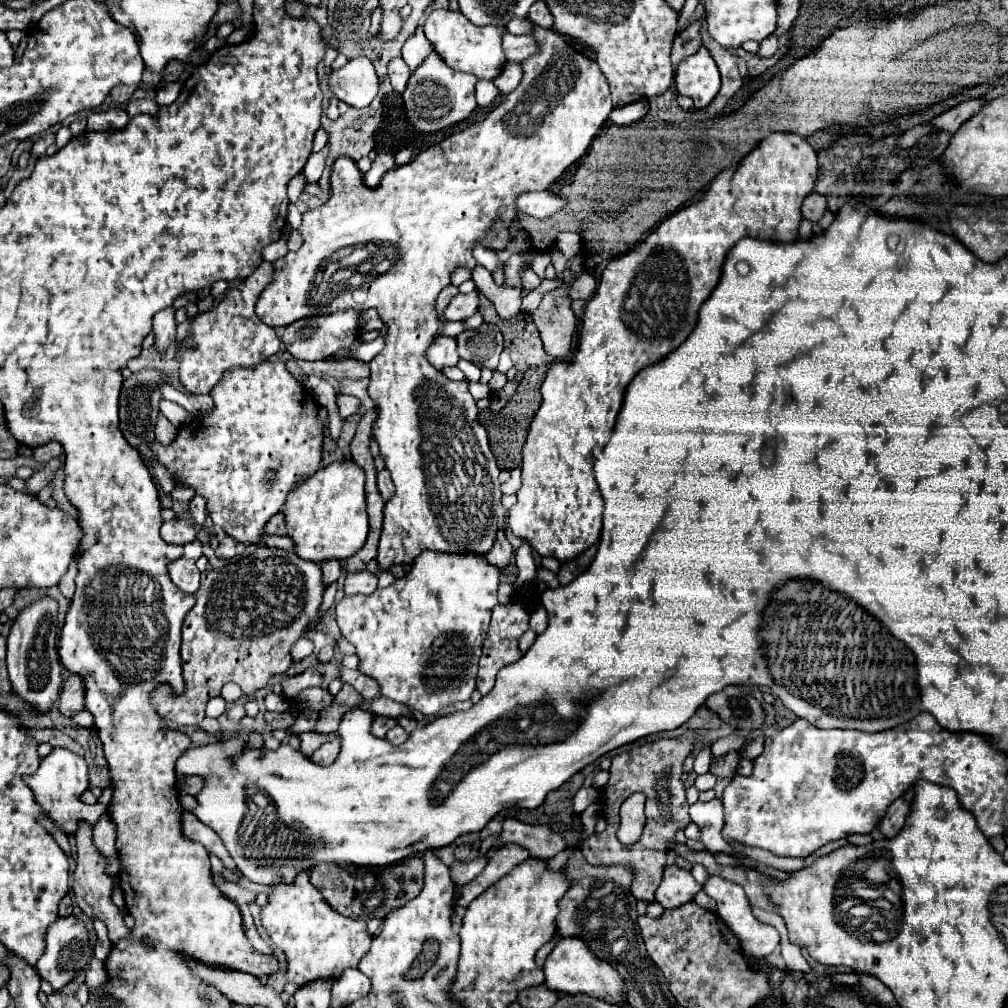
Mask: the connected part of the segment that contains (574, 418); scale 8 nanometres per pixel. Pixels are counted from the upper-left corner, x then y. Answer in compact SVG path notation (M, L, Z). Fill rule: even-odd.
M772 132L740 164L720 172L698 204L670 214L632 250L606 264L598 290L584 310L576 354L570 366L550 366L542 384L542 404L522 448L522 488L516 492L518 502L508 510L508 526L516 536L526 538L540 556L554 556L564 562L598 542L604 502L592 474L592 448L608 442L626 386L640 368L662 360L688 338L698 322L700 306L718 284L728 250L740 238L754 236L782 242L798 238L800 206L806 192L814 190L816 174L816 150L806 138L794 132Z

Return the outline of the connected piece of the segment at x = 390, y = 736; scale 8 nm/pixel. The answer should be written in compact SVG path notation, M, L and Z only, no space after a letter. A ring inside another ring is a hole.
M394 726L394 728L386 734L386 740L388 740L390 744L400 746L400 744L404 744L404 742L408 740L408 734L402 730L402 726Z

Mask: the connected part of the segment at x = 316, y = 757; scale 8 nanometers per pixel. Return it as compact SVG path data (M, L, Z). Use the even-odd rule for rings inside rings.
M336 738L336 740L332 740L332 742L322 744L322 746L310 756L310 760L316 762L316 764L332 764L332 762L336 760L338 752L340 752L340 740Z

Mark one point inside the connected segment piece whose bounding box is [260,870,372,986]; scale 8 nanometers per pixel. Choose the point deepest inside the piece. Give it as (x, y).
(319, 944)

